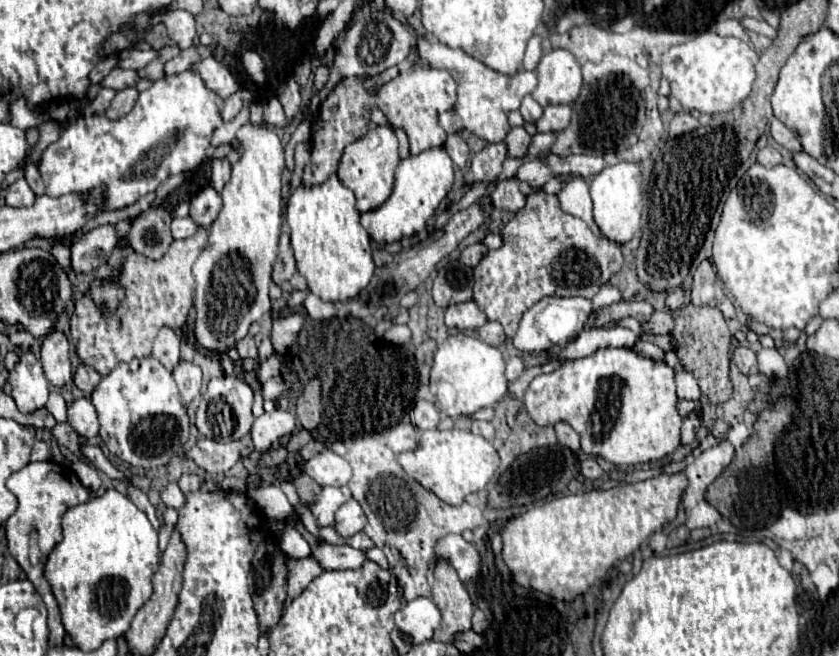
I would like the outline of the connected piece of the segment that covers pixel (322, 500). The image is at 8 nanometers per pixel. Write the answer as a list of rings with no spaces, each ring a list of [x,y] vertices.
[[[323,487],[319,499],[315,501],[315,505],[311,507],[311,513],[317,519],[319,527],[333,527],[335,521],[335,511],[347,501],[347,497],[343,495],[341,489],[337,487]]]

